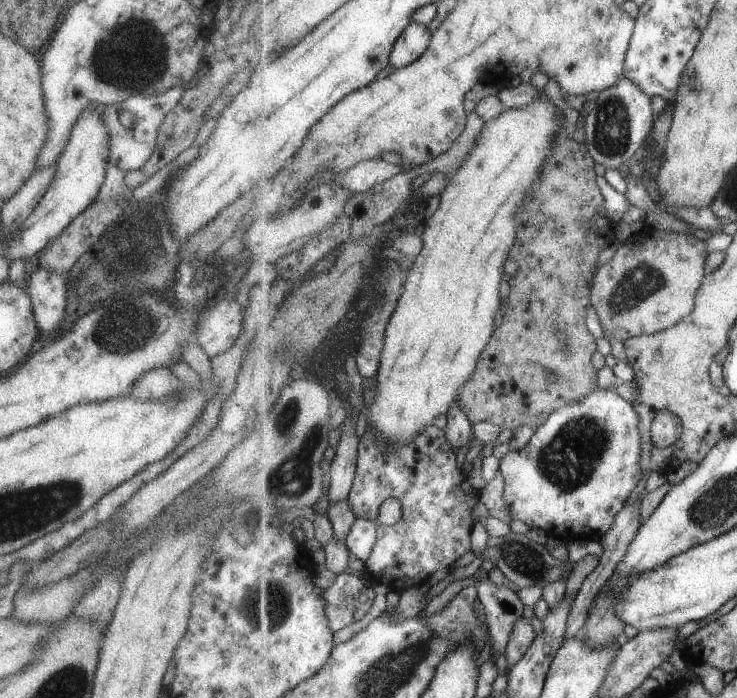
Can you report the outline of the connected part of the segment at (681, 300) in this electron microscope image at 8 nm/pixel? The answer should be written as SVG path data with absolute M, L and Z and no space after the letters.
M635 232L592 278L590 304L596 310L603 337L612 337L624 343L637 335L652 335L675 326L695 308L695 298L706 277L705 266L710 254L705 241L681 232Z

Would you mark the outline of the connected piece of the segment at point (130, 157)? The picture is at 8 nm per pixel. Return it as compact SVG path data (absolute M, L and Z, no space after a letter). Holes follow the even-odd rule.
M176 86L168 88L165 92L157 94L157 96L133 95L129 96L127 100L123 100L123 102L117 102L117 104L113 102L113 104L102 107L101 116L103 116L105 128L107 128L107 136L109 136L109 158L107 158L107 163L113 164L115 168L119 168L123 172L141 168L155 150L157 128L159 128L167 112L179 102L182 94L183 87ZM121 110L131 114L133 123L130 128L125 128L119 122L119 112Z

